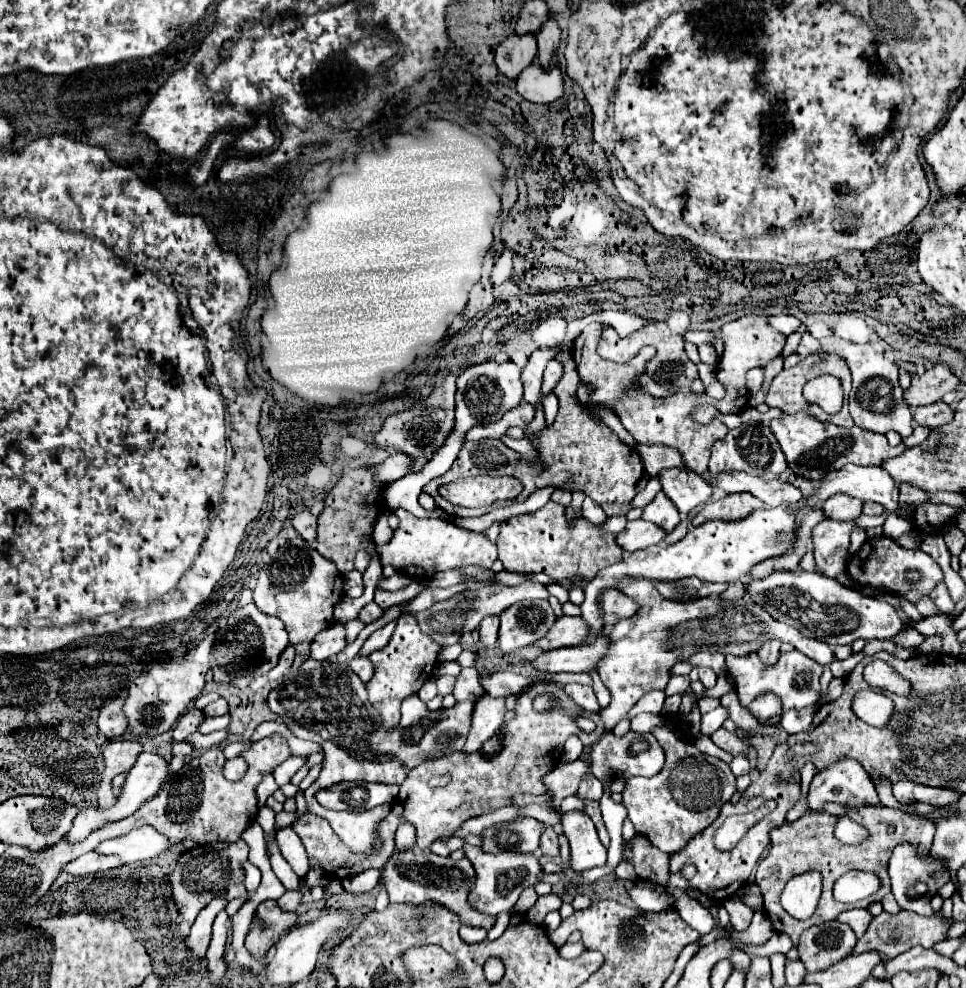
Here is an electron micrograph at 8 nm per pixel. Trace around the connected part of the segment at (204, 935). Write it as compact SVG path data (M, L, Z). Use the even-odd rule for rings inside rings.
M217 897L197 915L197 919L191 927L189 939L187 939L187 947L189 947L189 951L193 951L193 955L205 955L209 941L211 941L211 925L213 925L217 913L227 907L227 903L229 901L225 897Z

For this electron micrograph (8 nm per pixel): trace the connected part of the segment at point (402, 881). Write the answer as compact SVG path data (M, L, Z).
M409 849L393 853L381 871L381 883L389 895L389 903L423 905L425 901L437 901L457 913L461 917L461 923L489 929L493 927L493 917L469 909L469 903L465 901L465 895L473 887L473 877L473 865L467 859L453 861L451 857L439 857L435 853L415 853Z

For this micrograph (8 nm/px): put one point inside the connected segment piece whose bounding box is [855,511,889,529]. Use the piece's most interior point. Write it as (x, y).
(864, 521)

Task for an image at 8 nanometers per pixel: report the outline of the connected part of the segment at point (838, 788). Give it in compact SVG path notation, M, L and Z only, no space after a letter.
M835 761L813 777L807 793L811 811L823 811L825 803L839 803L849 809L879 807L879 797L873 781L857 761Z

